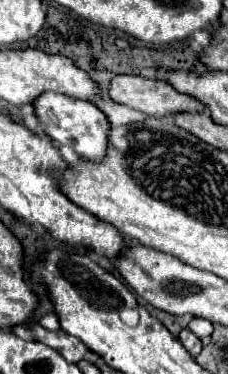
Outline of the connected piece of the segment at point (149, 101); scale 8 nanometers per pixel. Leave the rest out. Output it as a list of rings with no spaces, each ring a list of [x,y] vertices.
[[[139,75],[113,77],[109,83],[109,97],[115,103],[127,105],[151,117],[203,111],[203,105],[197,99],[189,99],[189,95],[175,91],[167,81],[145,79]]]

